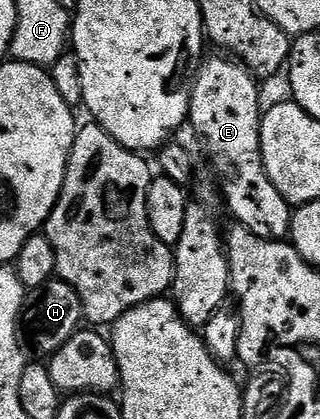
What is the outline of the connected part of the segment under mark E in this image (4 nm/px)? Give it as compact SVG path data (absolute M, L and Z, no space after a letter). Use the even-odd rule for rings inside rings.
M232 57L205 58L196 72L187 122L204 138L208 159L224 182L222 199L228 202L239 226L269 241L284 241L292 230L292 204L274 189L260 152L260 87L255 75Z

